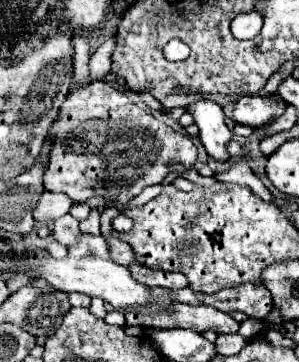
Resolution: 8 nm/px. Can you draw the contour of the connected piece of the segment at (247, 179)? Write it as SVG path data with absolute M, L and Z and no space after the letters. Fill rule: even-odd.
M240 158L238 162L234 162L230 166L230 170L226 172L220 172L220 174L214 174L216 180L222 180L222 182L232 182L232 184L242 184L242 186L248 186L256 192L256 196L260 196L262 200L268 200L272 202L272 194L270 190L262 184L262 180L250 170L248 162L244 158Z

